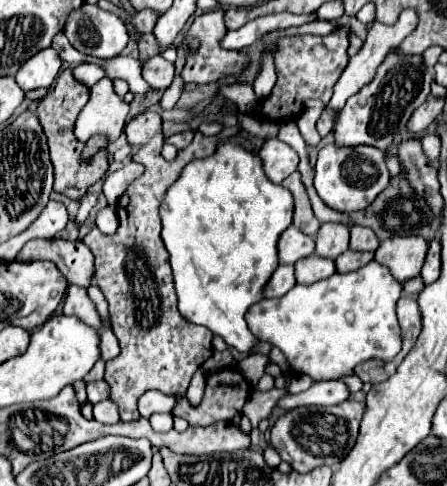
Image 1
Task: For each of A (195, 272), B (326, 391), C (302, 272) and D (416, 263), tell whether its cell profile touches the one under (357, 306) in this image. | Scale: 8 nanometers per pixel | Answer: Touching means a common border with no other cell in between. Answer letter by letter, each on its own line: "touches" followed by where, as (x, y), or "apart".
A: touches (247, 323)
B: touches (326, 380)
C: touches (316, 280)
D: touches (389, 271)

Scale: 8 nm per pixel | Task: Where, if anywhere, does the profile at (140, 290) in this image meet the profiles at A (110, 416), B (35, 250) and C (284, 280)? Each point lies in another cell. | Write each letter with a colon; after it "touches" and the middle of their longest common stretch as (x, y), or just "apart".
A: touches (117, 407)
B: touches (92, 255)
C: apart

